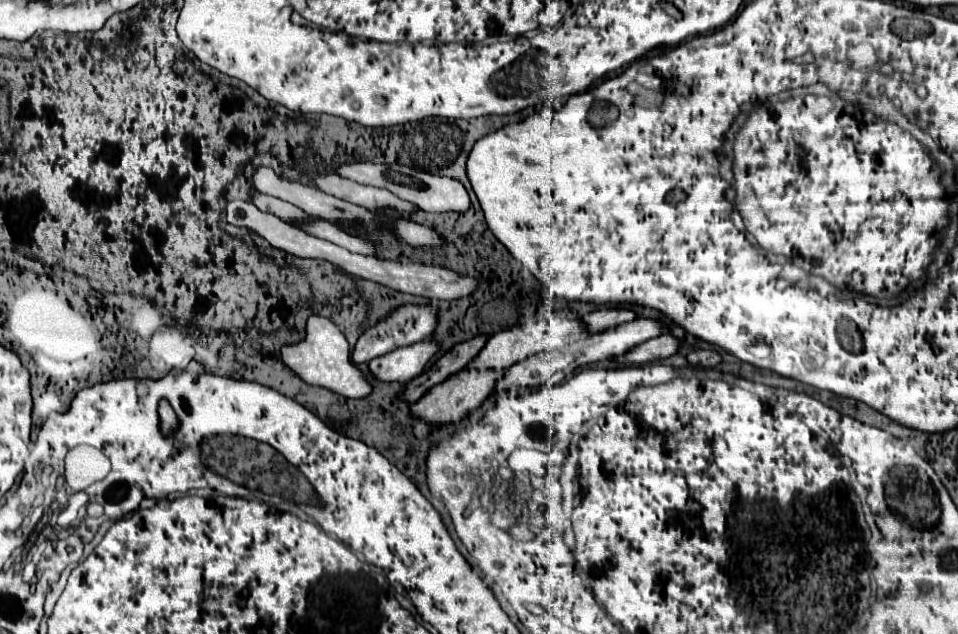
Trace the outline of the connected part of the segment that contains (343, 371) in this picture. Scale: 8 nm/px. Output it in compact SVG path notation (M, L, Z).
M310 316L308 326L306 326L306 338L300 344L284 346L282 360L308 384L330 388L336 394L342 394L346 398L364 398L372 392L372 384L350 358L350 344L348 344L346 336L328 318Z

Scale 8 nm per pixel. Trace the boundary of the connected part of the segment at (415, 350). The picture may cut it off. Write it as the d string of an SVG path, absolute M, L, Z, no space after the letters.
M428 338L408 346L400 346L388 354L382 354L370 362L370 370L380 380L406 382L422 374L426 362L440 350L440 342Z

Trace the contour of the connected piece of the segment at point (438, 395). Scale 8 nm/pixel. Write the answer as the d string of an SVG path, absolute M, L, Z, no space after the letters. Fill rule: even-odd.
M462 368L456 374L450 374L444 382L432 386L414 406L414 414L418 414L418 418L426 418L428 422L434 424L446 424L446 422L458 422L462 420L470 410L478 408L484 398L494 390L496 382L502 380L506 374L506 370L494 370L494 368L480 368L480 370L472 370L472 368Z

